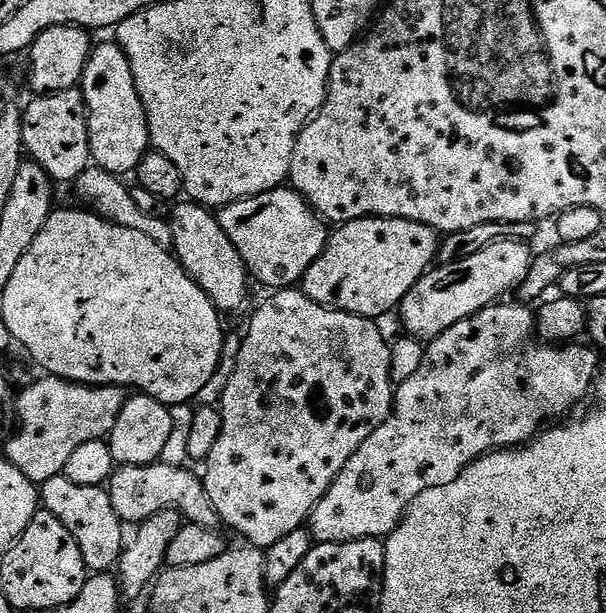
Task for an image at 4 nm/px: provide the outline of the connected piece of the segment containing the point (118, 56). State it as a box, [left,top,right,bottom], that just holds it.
[81,43,152,173]

